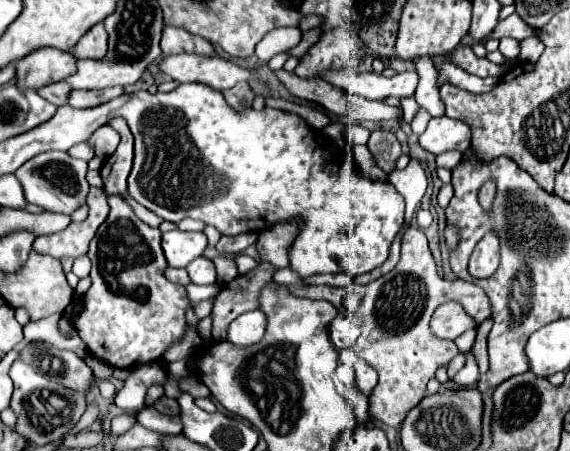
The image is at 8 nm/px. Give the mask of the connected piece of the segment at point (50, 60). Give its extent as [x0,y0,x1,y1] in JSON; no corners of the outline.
[17,48,77,90]

